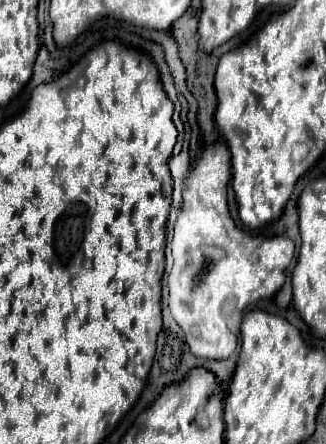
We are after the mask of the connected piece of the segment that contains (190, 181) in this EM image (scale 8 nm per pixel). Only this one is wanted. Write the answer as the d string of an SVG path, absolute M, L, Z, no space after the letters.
M222 140L204 146L184 178L182 210L180 216L176 218L174 240L172 240L174 264L168 274L168 290L170 290L168 306L172 318L184 330L192 354L198 358L214 358L214 360L228 358L238 346L238 336L228 328L228 318L234 317L234 314L244 314L258 300L272 298L282 288L286 278L286 268L290 266L294 256L294 242L288 236L252 236L234 226L226 200L228 180L230 180L228 146Z

